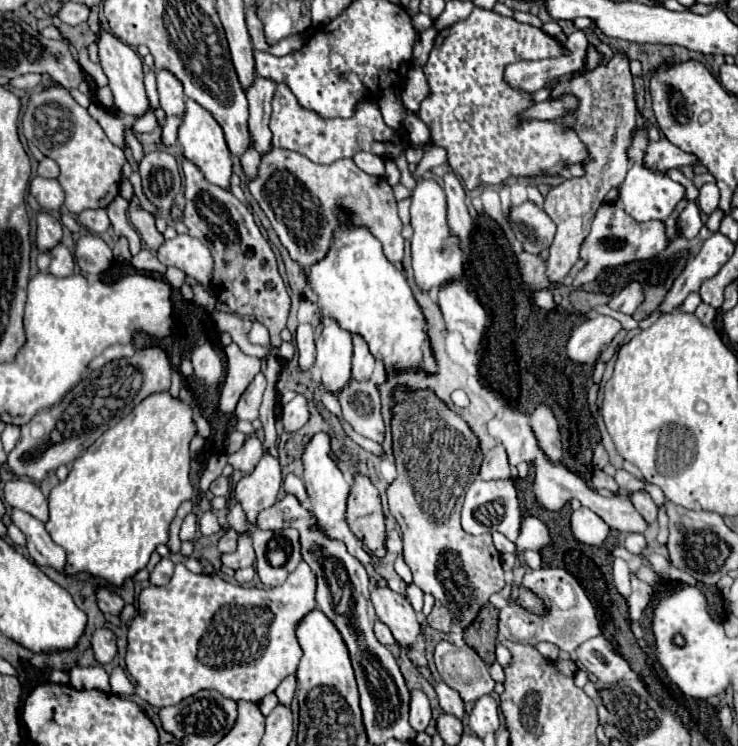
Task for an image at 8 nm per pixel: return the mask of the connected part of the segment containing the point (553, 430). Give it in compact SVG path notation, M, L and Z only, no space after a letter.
M545 404L537 406L531 414L531 428L539 440L541 450L555 462L561 458L561 436L559 436L559 422L555 420L551 408Z

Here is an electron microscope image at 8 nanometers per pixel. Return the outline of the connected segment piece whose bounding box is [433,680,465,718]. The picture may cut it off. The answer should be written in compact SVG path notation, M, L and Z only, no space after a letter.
M441 680L435 682L433 688L435 688L435 692L437 692L439 706L441 706L445 712L449 712L449 714L453 714L453 716L457 716L457 718L463 718L465 708L463 708L461 696L459 696L453 688L449 688L445 682L441 682Z

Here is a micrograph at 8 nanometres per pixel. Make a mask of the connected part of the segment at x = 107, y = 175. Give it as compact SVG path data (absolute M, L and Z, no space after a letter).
M53 86L29 96L23 114L23 134L59 164L61 172L57 180L65 190L65 208L69 212L79 214L87 208L107 208L119 194L121 168L125 164L123 148L109 142L97 120L93 120L65 88Z

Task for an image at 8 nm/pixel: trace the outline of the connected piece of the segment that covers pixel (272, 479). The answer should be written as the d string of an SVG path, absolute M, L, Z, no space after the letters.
M265 450L255 470L249 476L243 476L235 488L235 498L241 502L249 522L255 522L263 508L275 504L281 482L281 464L275 456L269 454L269 450Z

